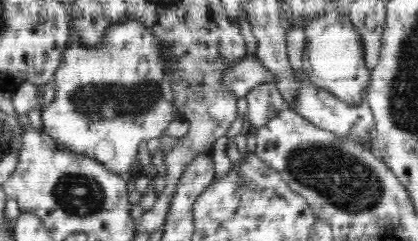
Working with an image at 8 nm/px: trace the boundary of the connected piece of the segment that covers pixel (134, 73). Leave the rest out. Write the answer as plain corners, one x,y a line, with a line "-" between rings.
135,20
111,24
98,41
97,48
87,48
80,39
73,37
53,76
54,99
49,105
41,105
43,132
64,148
105,164
114,174
130,173
141,142
161,138
172,120
182,120
174,107
174,80
165,66
169,63
168,56
160,46
149,29

